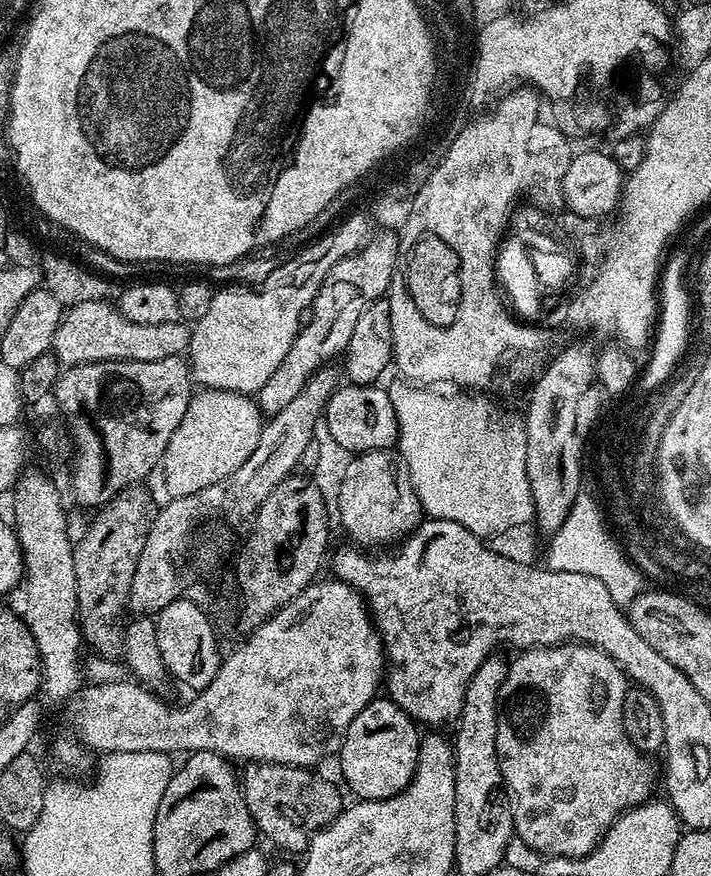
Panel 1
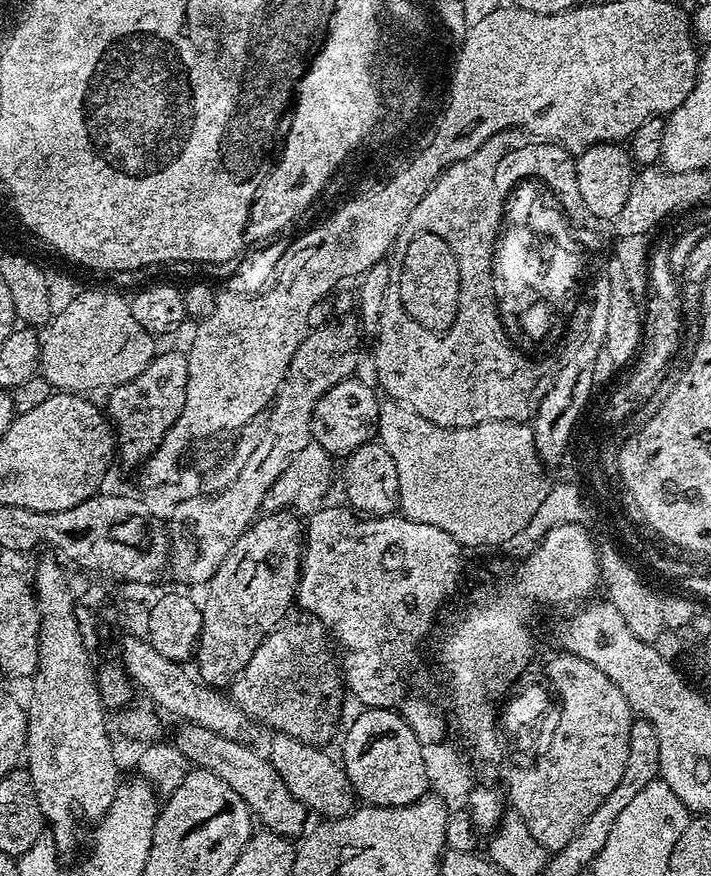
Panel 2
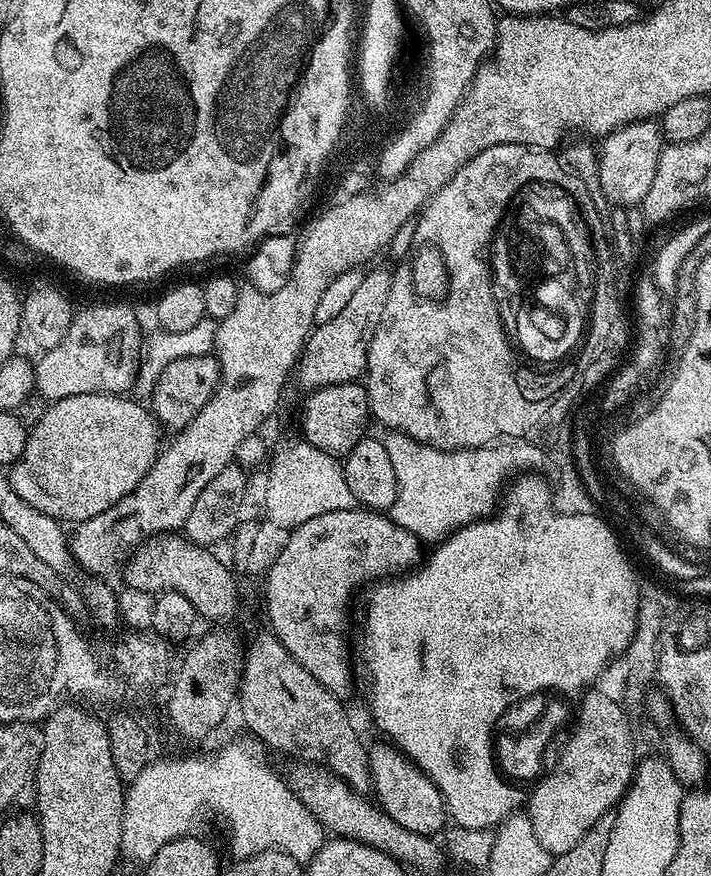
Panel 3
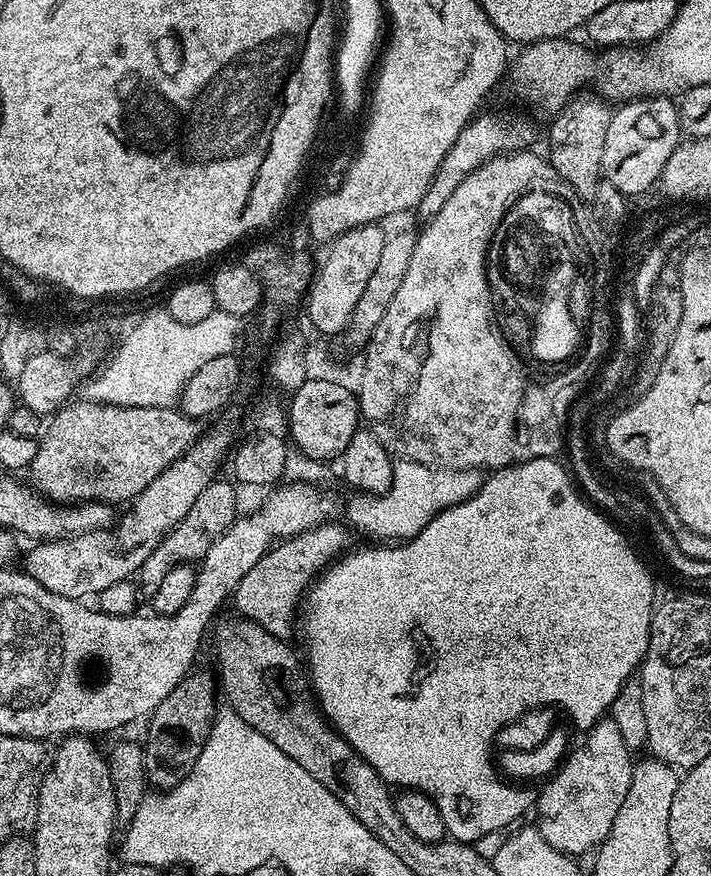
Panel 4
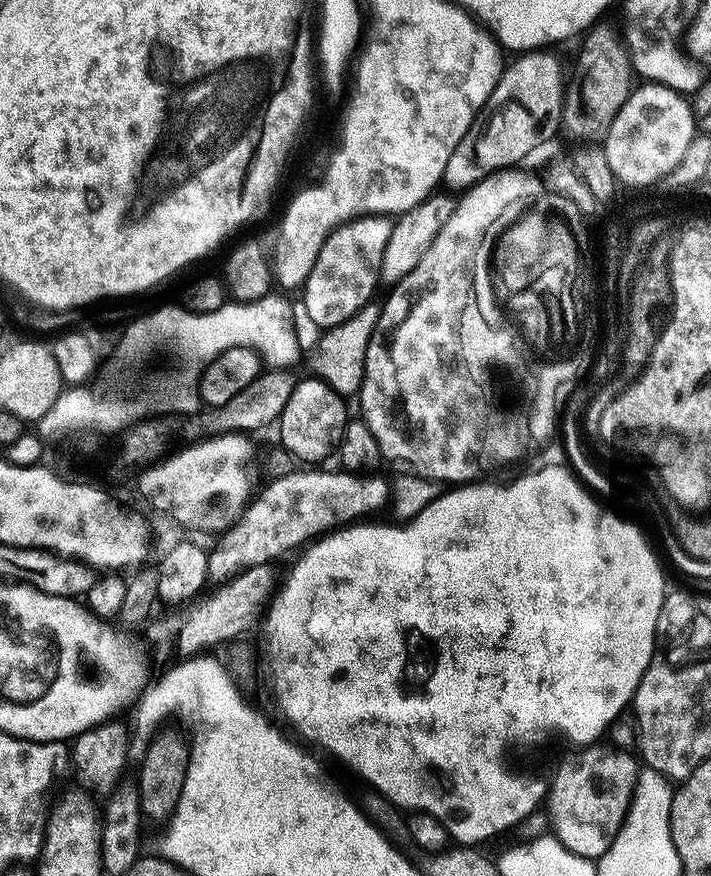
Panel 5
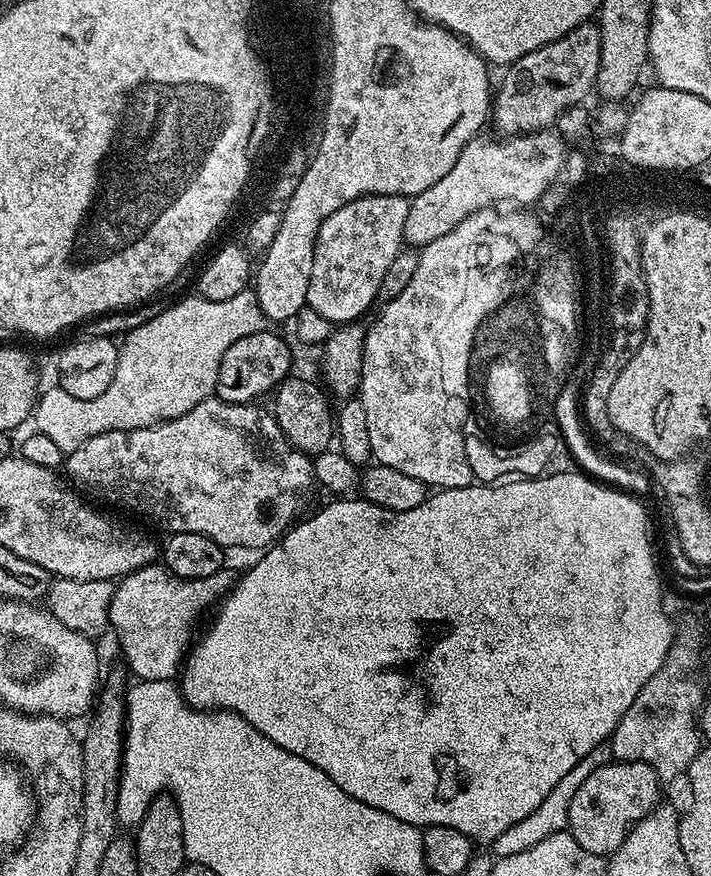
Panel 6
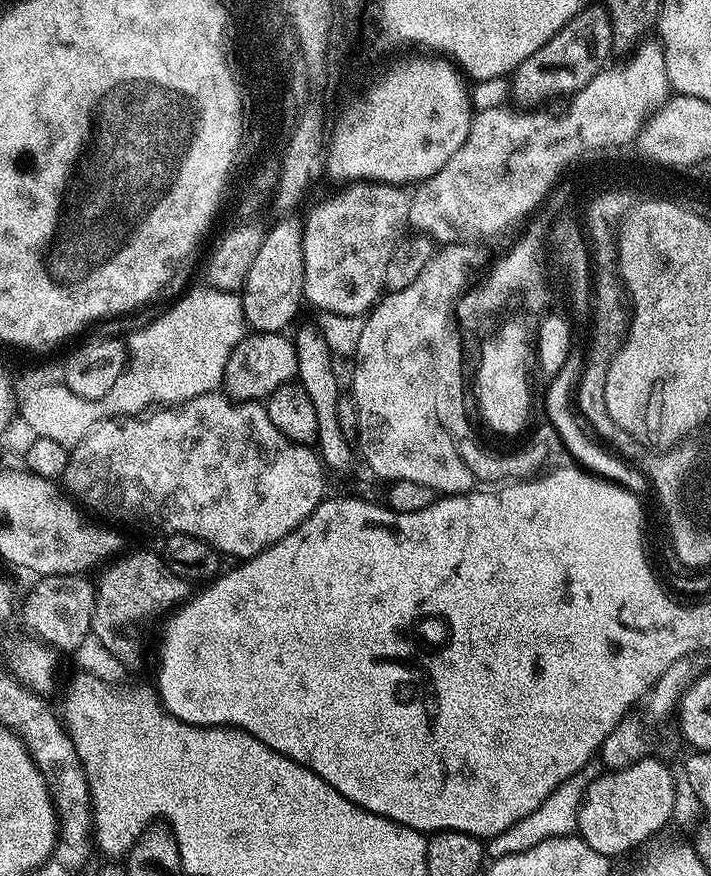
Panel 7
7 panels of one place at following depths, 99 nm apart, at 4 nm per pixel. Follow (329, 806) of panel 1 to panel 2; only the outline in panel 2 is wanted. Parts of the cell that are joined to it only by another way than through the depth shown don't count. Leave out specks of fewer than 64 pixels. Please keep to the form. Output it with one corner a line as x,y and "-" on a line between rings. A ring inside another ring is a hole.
187,722
181,723
180,726
181,728
176,732
174,747
181,757
185,761
189,760
189,765
213,772
217,781
223,787
225,784
269,828
265,829
273,837
296,838
305,831
306,809
304,805
300,804
284,789
283,784
276,779
275,772
259,755
253,754
251,756
243,748
242,743
219,736
204,726

